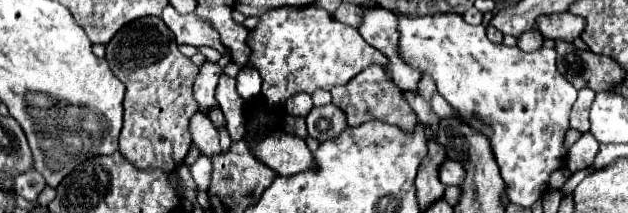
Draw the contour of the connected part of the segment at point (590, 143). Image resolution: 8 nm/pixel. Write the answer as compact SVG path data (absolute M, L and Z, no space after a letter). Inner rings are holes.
M584 133L568 151L566 155L566 165L570 169L570 173L584 169L586 165L594 163L594 157L598 153L598 141L594 139L592 133Z

